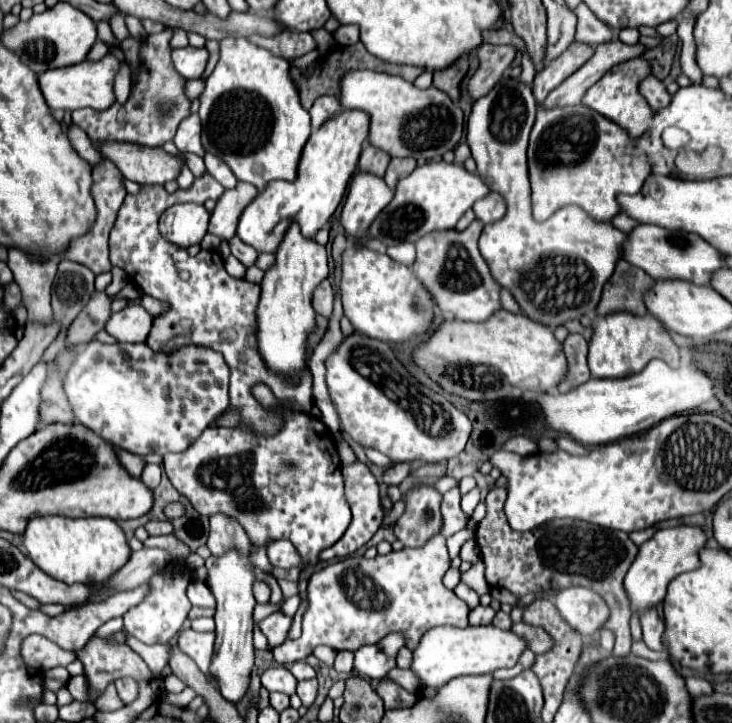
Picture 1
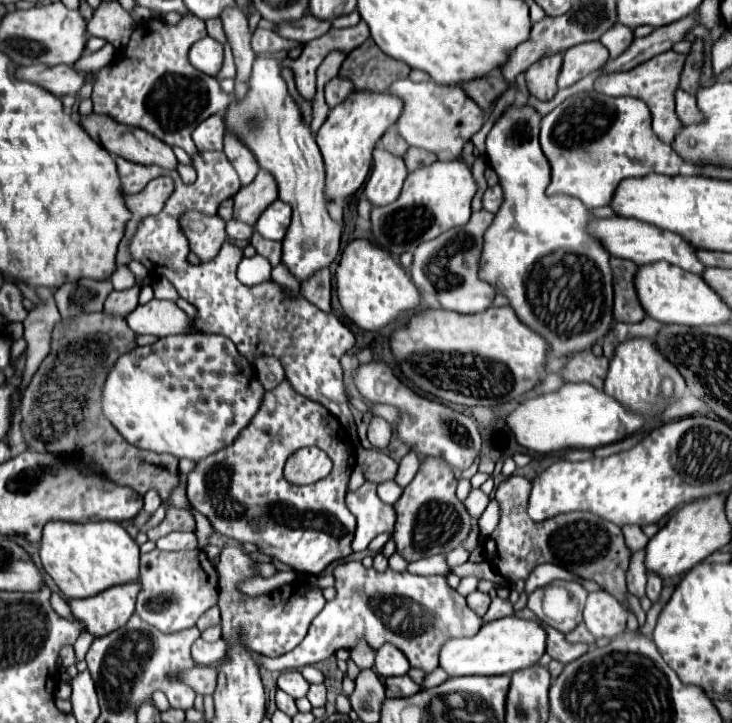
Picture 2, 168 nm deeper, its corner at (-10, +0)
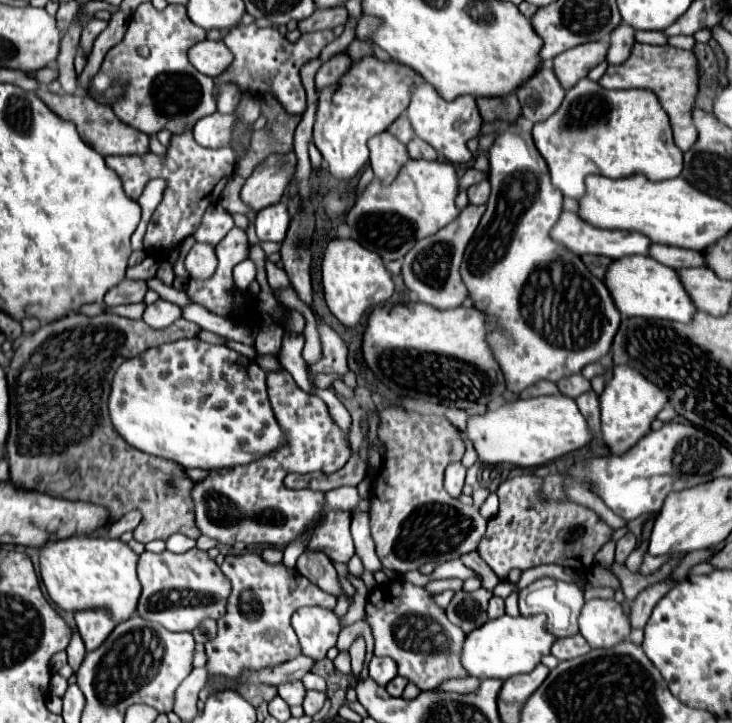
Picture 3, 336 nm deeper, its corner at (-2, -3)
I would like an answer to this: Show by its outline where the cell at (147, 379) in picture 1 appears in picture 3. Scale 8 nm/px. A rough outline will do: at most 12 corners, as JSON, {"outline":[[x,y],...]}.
{"outline":[[176,340],[126,360],[110,418],[134,448],[232,468],[286,436],[266,372]]}

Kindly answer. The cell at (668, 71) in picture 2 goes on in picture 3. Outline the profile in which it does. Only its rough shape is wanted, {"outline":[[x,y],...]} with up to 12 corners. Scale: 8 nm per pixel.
{"outline":[[634,44],[604,88],[648,88],[684,152],[698,138],[692,50]]}

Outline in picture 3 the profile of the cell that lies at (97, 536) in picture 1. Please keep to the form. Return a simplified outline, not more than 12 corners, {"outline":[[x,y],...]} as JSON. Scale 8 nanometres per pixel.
{"outline":[[72,536],[40,550],[50,600],[66,612],[136,612],[138,554]]}

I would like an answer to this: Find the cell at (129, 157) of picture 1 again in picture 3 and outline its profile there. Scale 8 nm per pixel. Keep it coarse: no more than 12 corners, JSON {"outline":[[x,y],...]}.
{"outline":[[36,90],[100,156],[146,154],[148,136],[88,94]]}

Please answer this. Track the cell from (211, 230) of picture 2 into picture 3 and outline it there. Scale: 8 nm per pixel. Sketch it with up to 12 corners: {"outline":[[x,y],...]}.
{"outline":[[196,242],[184,258],[190,278],[210,278],[216,252]]}

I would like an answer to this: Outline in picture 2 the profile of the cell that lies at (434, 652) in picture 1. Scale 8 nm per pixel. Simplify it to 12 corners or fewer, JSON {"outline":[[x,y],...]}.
{"outline":[[502,617],[474,637],[448,639],[450,675],[506,675],[534,665],[546,633]]}

